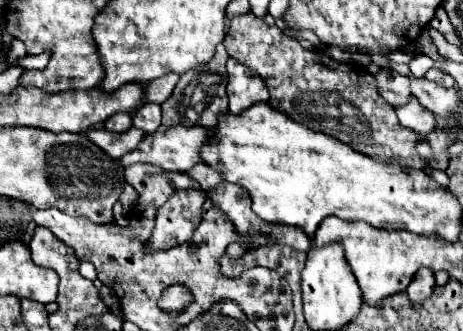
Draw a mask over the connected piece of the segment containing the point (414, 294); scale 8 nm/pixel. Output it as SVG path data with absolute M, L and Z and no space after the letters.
M420 268L416 276L412 278L412 284L408 286L406 292L414 302L420 302L420 300L426 300L434 292L434 286L436 286L434 272L430 268Z

